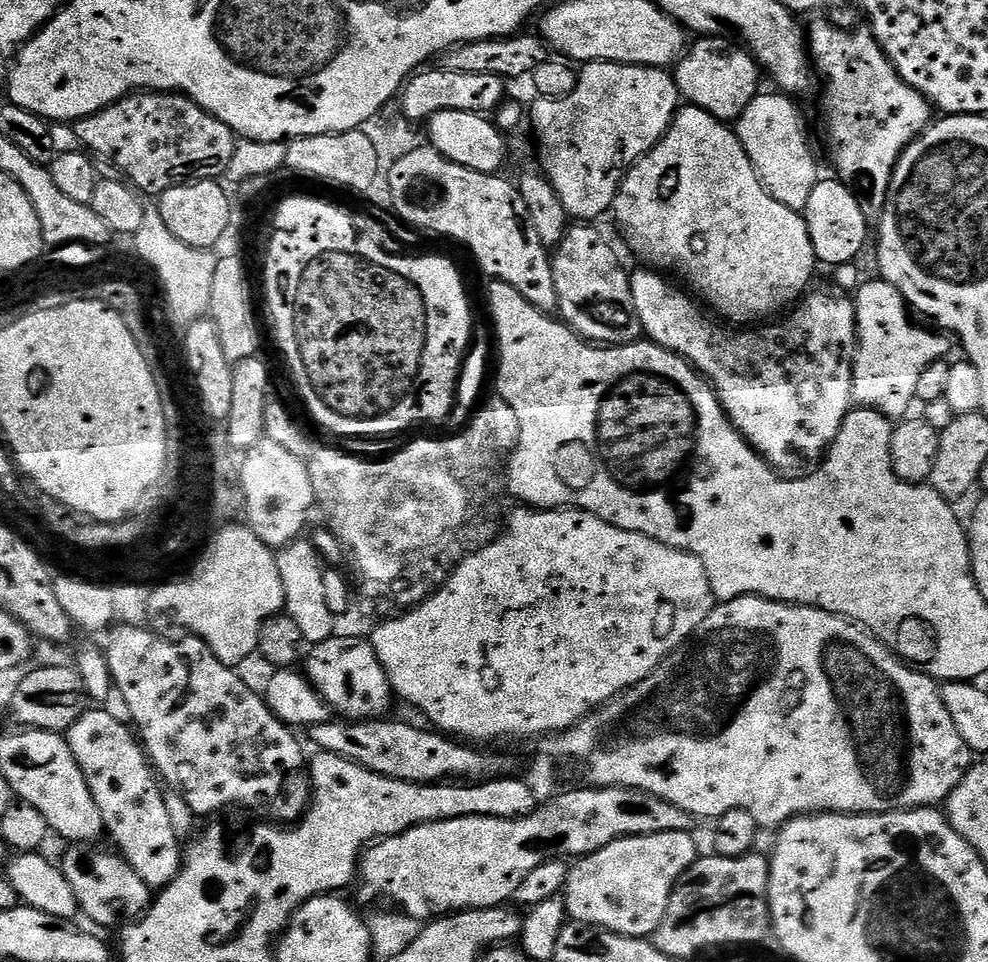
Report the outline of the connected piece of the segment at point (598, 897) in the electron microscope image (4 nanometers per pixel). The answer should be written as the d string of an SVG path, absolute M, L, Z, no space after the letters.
M691 832L627 836L610 842L610 846L594 854L577 859L568 869L568 885L562 893L567 915L575 923L591 924L594 928L605 928L608 932L617 932L623 936L651 937L652 933L660 929L666 906L677 884L681 883L685 870L698 859L696 838Z

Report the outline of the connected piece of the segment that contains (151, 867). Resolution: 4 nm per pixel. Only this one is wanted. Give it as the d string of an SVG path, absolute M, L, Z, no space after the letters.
M89 710L70 726L66 739L70 750L74 754L74 762L82 770L86 778L86 786L90 786L90 794L94 794L94 802L98 802L98 810L102 810L104 831L116 845L115 851L124 857L125 862L146 882L146 886L153 890L165 888L180 872L182 863L182 844L176 837L176 824L172 821L172 812L160 793L161 781L154 771L137 733L127 723L123 724L116 716L104 712L108 710Z

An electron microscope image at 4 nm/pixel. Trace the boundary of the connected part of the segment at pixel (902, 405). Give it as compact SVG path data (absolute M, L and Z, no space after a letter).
M883 278L875 279L865 279L854 292L857 346L856 360L852 363L852 369L854 370L852 402L853 405L862 408L878 410L889 420L899 422L911 413L908 411L911 410L912 404L917 403L918 377L926 371L926 366L943 360L949 355L947 352L951 350L953 341L939 331L931 330L932 332L927 332L926 329L912 324L911 318L908 317L909 309L906 307L903 294Z

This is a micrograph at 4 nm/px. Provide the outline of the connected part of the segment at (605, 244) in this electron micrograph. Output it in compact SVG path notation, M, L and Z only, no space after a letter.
M580 222L569 227L562 242L555 248L552 256L554 290L558 290L558 316L573 332L597 346L632 344L641 339L642 333L638 314L634 310L634 294L630 294L632 281L629 269L624 269L616 248L602 233L588 222Z

